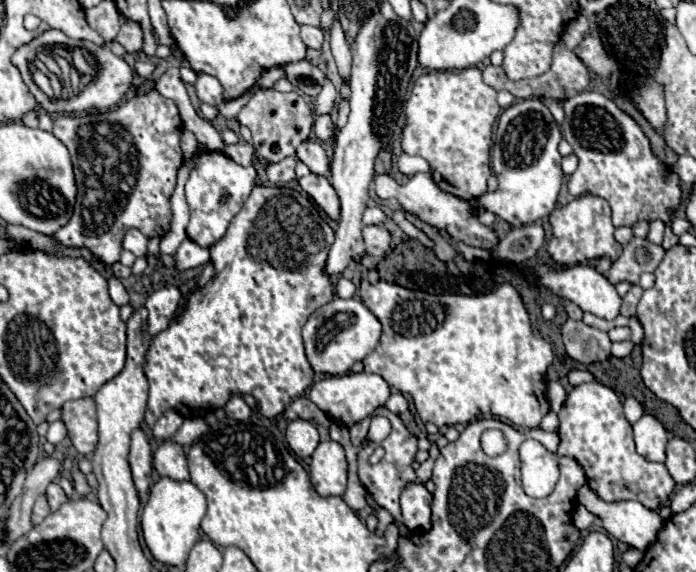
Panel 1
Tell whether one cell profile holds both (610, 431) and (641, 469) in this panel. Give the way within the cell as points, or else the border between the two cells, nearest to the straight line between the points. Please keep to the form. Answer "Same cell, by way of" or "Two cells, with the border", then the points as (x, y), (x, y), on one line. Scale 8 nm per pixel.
Same cell, by way of (624, 452)

